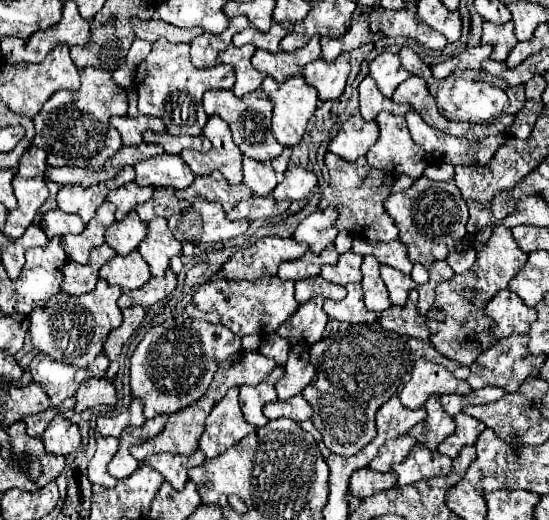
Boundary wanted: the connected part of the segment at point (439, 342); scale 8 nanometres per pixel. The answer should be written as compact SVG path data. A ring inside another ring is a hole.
M494 226L490 242L486 242L478 250L478 260L474 262L474 268L462 274L456 274L452 280L438 284L434 310L426 314L428 316L426 324L430 328L432 346L444 356L470 366L478 358L480 352L496 344L496 338L490 338L492 320L490 318L486 320L482 308L498 290L508 286L508 282L518 274L518 270L526 264L526 260L528 260L528 254L518 248L510 228ZM462 320L466 320L464 326L460 324Z

